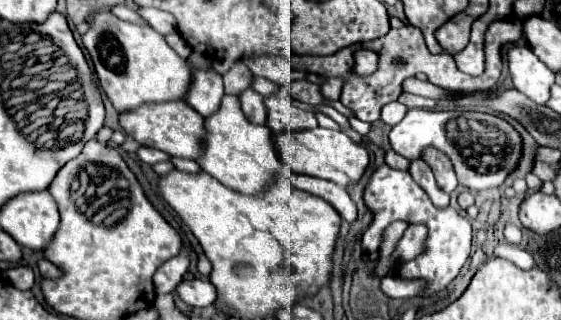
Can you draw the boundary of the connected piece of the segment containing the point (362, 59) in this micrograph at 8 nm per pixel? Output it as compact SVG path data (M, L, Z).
M358 49L354 53L354 73L360 77L366 77L374 73L378 67L378 53L368 51L368 49Z

